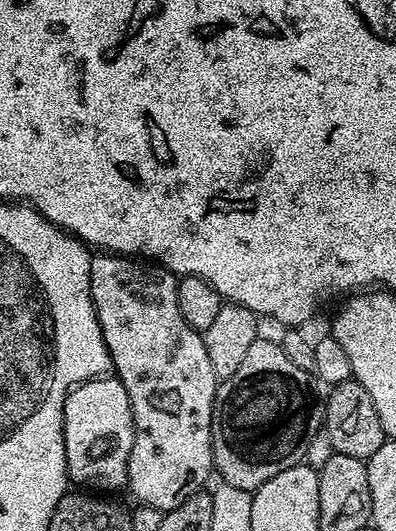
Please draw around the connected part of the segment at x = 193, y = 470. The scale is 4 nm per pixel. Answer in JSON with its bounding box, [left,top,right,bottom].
[90,250,218,513]

